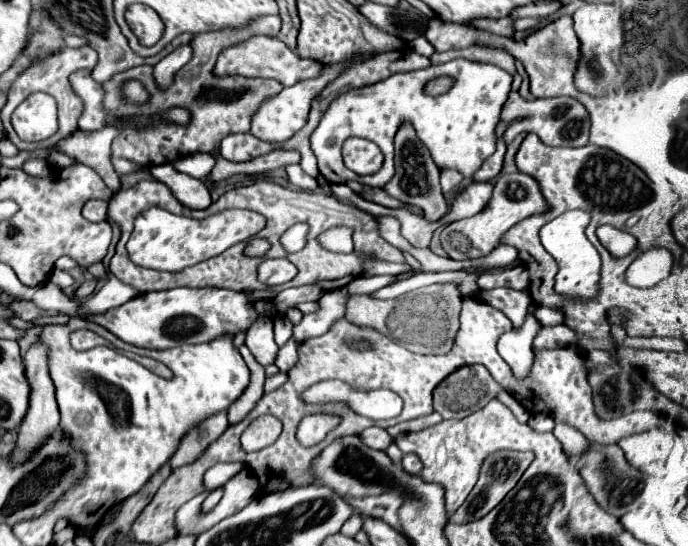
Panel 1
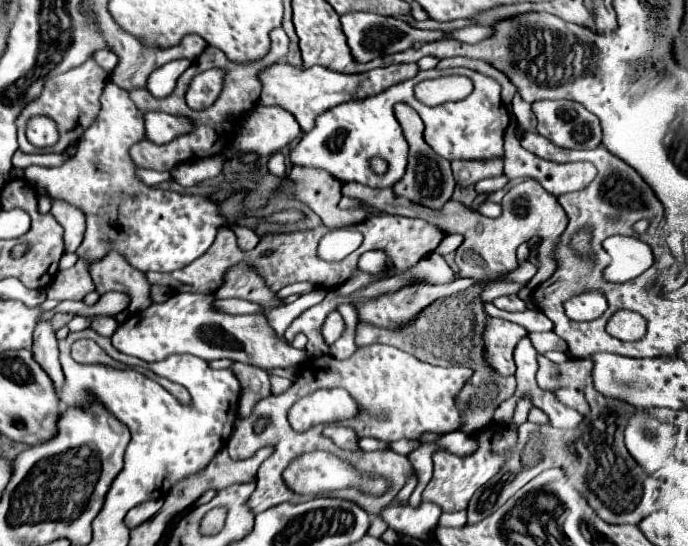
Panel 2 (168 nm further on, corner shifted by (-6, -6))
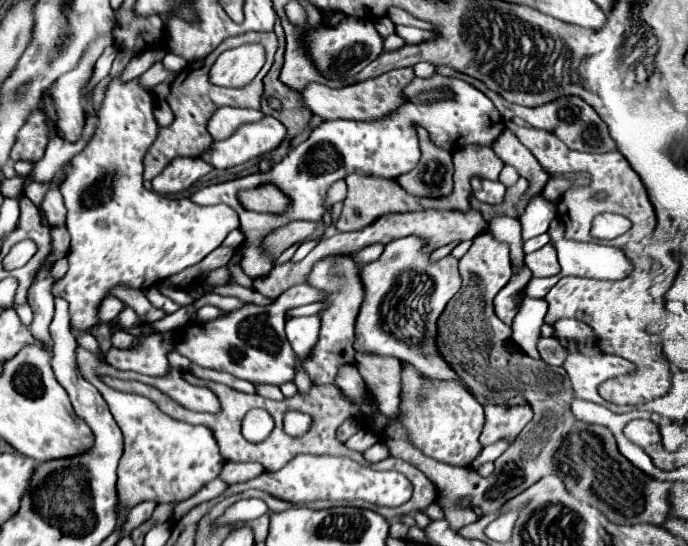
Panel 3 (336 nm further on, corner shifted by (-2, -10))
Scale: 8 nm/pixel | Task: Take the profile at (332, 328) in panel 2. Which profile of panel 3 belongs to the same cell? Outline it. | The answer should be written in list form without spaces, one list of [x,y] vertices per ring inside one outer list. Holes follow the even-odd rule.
[[[326,257],[314,265],[314,271],[310,273],[308,283],[312,287],[324,289],[328,293],[326,303],[330,305],[326,311],[322,311],[322,327],[320,327],[320,339],[314,347],[314,355],[310,359],[304,359],[302,365],[308,371],[312,383],[326,385],[332,383],[336,377],[336,371],[342,365],[354,363],[354,319],[358,315],[358,307],[362,303],[362,283],[358,279],[358,265],[354,263],[354,257]]]

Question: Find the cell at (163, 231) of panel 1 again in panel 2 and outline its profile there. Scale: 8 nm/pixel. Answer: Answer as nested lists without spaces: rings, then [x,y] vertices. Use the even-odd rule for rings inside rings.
[[[106,83],[102,93],[102,109],[94,123],[78,141],[76,155],[60,167],[28,167],[26,181],[34,187],[44,187],[52,197],[78,207],[86,217],[84,241],[76,249],[78,261],[66,271],[58,271],[46,287],[48,299],[82,301],[94,283],[90,265],[106,253],[122,253],[124,259],[140,271],[170,273],[190,265],[206,253],[214,243],[218,227],[226,225],[218,205],[200,195],[180,195],[148,187],[138,179],[136,165],[130,159],[130,147],[146,139],[144,113],[134,105],[130,93],[114,83]]]

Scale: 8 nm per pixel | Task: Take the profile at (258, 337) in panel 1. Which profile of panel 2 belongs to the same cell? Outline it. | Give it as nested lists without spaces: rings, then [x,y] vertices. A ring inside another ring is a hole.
[[[314,289],[314,291],[306,293],[306,295],[302,295],[300,299],[296,299],[294,303],[290,303],[290,305],[274,307],[274,309],[268,311],[268,323],[270,323],[272,329],[282,337],[284,331],[286,331],[286,327],[288,327],[300,313],[304,313],[304,311],[310,309],[312,305],[320,303],[324,297],[326,297],[326,291],[324,291],[324,289]]]

